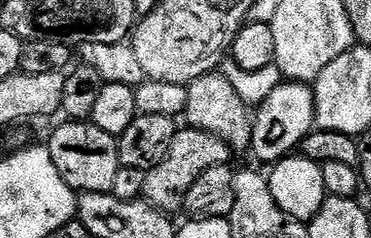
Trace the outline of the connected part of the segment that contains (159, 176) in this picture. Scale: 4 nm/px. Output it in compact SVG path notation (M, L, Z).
M191 126L181 127L176 133L174 143L170 146L170 154L166 154L166 158L158 166L146 172L143 199L159 208L161 212L179 213L183 209L190 186L194 186L194 182L198 182L198 178L202 178L202 174L206 174L210 166L228 164L233 156L232 149L222 138Z

